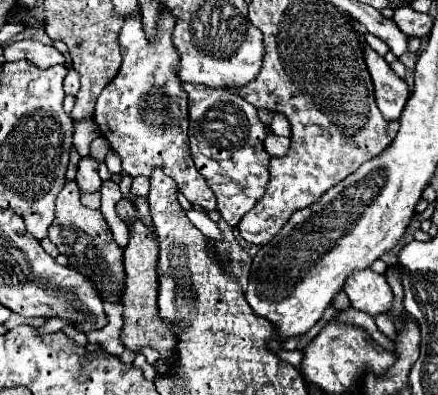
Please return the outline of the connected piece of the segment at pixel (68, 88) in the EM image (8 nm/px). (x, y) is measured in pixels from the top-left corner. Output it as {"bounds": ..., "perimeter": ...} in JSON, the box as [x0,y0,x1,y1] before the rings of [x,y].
{"bounds":[64,69,80,95],"perimeter":[[[70,69],[66,79],[64,79],[64,93],[66,95],[76,95],[78,89],[80,89],[80,75],[76,75],[74,69]]]}

